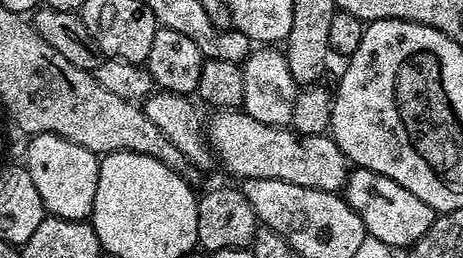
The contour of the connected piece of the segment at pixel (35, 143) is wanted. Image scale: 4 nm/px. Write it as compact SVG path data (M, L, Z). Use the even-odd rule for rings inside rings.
M53 133L33 135L26 142L25 166L29 177L33 177L33 186L41 197L44 212L62 219L87 219L97 197L100 156L85 149L85 145L77 145Z

